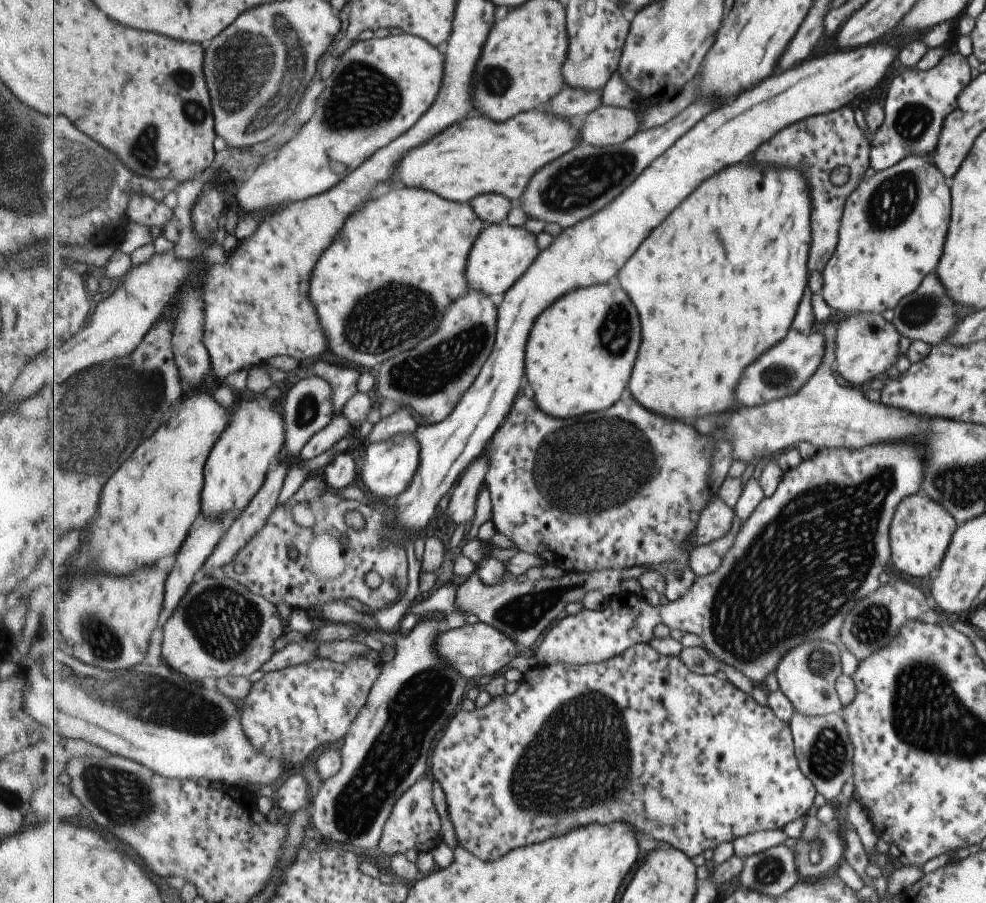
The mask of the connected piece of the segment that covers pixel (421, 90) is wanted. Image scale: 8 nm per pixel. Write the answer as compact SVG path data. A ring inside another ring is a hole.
M409 33L375 37L366 41L357 40L345 52L347 54L341 58L333 76L325 82L327 88L321 94L317 112L313 114L305 130L301 130L283 145L275 158L260 162L257 168L251 168L242 179L243 182L238 182L237 200L247 212L271 208L277 204L285 206L289 202L327 192L351 172L355 172L377 150L391 144L395 138L413 128L415 122L438 100L446 70L446 55L427 39Z

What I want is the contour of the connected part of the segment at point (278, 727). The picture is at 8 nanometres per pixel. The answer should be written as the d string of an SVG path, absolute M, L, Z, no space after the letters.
M317 658L307 664L291 666L283 670L269 672L255 683L243 706L243 728L247 738L251 738L257 750L267 750L273 758L281 758L287 767L301 767L309 761L319 746L337 744L346 739L361 708L367 704L369 694L381 676L380 663L367 658L349 662L334 662L329 658Z

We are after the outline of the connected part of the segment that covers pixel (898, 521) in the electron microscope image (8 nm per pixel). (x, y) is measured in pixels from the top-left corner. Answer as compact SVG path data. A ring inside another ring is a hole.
M921 492L913 494L911 498L903 498L903 502L899 502L899 506L895 508L889 526L889 548L893 566L913 578L932 576L957 527L956 521L938 503L923 496Z

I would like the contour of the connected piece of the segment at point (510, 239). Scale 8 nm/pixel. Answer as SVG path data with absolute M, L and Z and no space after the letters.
M508 224L490 225L475 241L467 262L467 282L470 289L479 290L494 299L501 299L538 261L543 251L538 245L538 235L521 227Z

